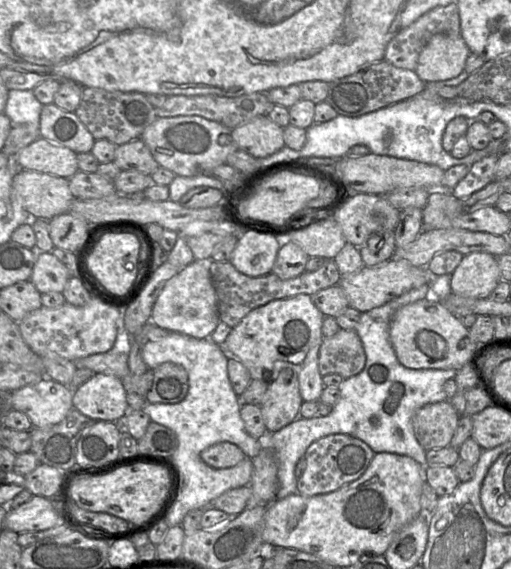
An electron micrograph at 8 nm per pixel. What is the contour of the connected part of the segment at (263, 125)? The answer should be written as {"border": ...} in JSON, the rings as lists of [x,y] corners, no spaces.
{"border":[[[262,115],[232,129],[232,137],[238,150],[259,159],[285,146],[283,129],[267,115]]]}

